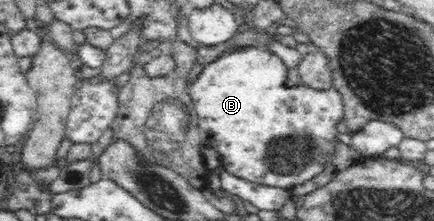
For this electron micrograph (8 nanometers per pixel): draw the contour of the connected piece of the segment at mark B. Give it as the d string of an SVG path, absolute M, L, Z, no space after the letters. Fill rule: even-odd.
M265 46L244 47L232 53L225 53L211 63L207 63L193 84L190 85L188 93L192 98L192 105L195 108L195 114L197 114L200 131L206 134L205 145L211 146L211 148L219 152L221 168L237 178L256 185L265 185L292 191L294 186L299 186L299 184L315 178L319 172L323 172L325 164L331 162L333 150L335 150L336 143L339 142L340 133L337 130L337 122L341 122L341 118L344 118L344 108L339 92L333 89L333 87L329 90L314 90L311 87L301 84L288 86L287 80L289 80L289 76L287 76L287 71L288 67L277 56L269 54Z

